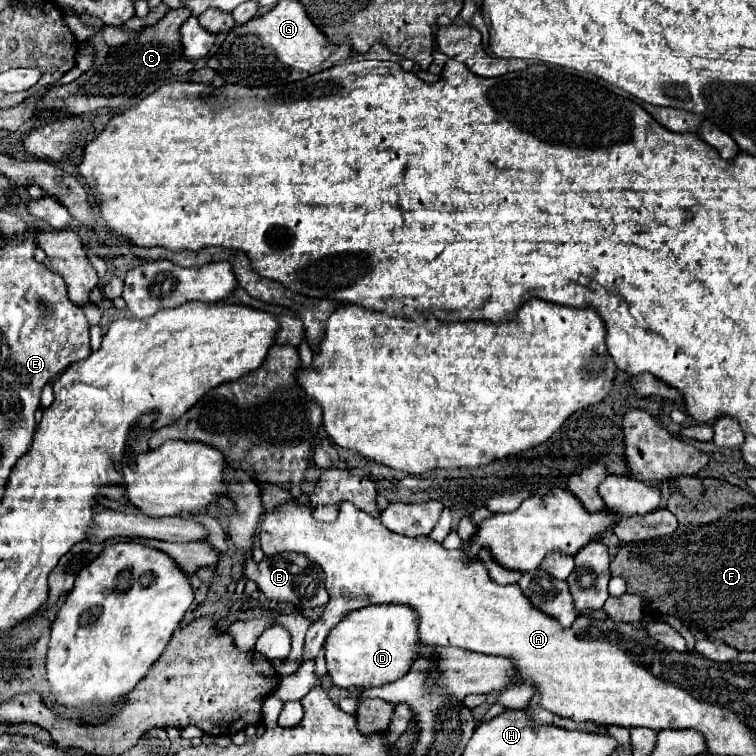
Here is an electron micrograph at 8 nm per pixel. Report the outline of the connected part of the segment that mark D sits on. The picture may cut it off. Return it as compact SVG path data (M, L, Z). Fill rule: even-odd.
M382 604L350 612L326 638L326 666L338 688L378 688L400 680L420 654L420 616L406 604Z

